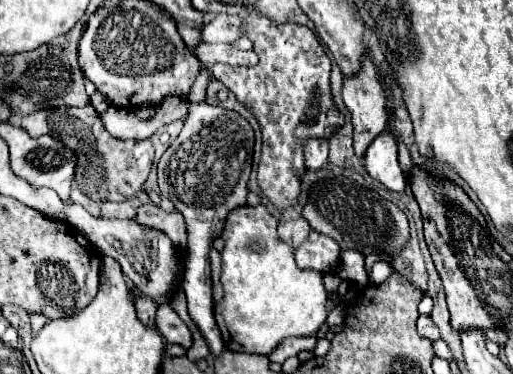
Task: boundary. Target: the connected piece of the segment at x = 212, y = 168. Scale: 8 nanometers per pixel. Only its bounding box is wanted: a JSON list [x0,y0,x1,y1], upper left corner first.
[159,103,253,357]

